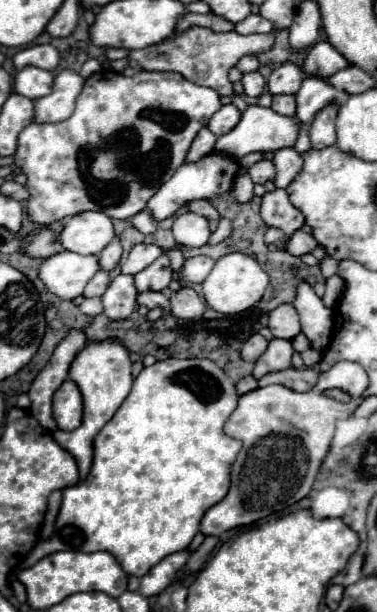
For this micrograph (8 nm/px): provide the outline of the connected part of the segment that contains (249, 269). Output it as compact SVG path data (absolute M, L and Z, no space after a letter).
M233 252L223 258L219 258L211 270L211 274L203 282L203 296L205 302L221 314L239 314L249 308L253 308L265 294L265 288L269 286L267 272L259 266L257 260L253 260L247 254Z

